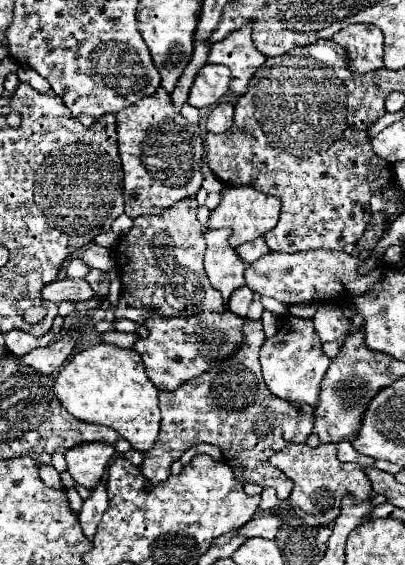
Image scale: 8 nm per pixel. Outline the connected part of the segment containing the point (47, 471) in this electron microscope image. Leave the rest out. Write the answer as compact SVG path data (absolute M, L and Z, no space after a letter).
M44 464L44 466L42 466L38 472L40 472L40 478L44 480L44 484L46 484L46 486L66 490L66 488L62 486L62 482L60 482L60 474L58 474L58 472L56 472L52 466L46 466L46 464Z

